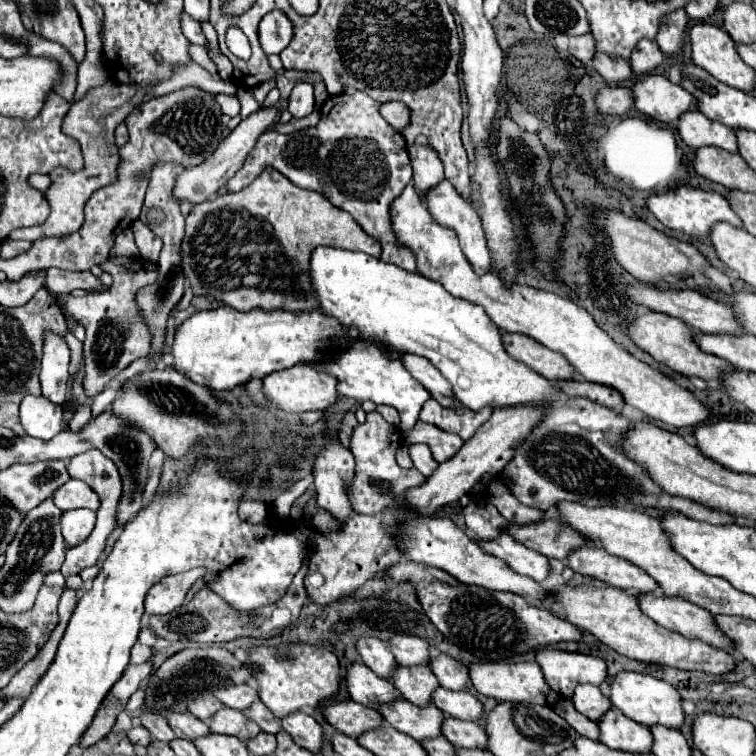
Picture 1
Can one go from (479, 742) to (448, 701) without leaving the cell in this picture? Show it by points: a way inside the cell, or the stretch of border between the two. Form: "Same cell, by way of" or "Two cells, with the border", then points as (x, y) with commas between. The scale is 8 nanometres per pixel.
Two cells, with the border (443, 715), (448, 715), (449, 717), (463, 721), (479, 723), (482, 722)

